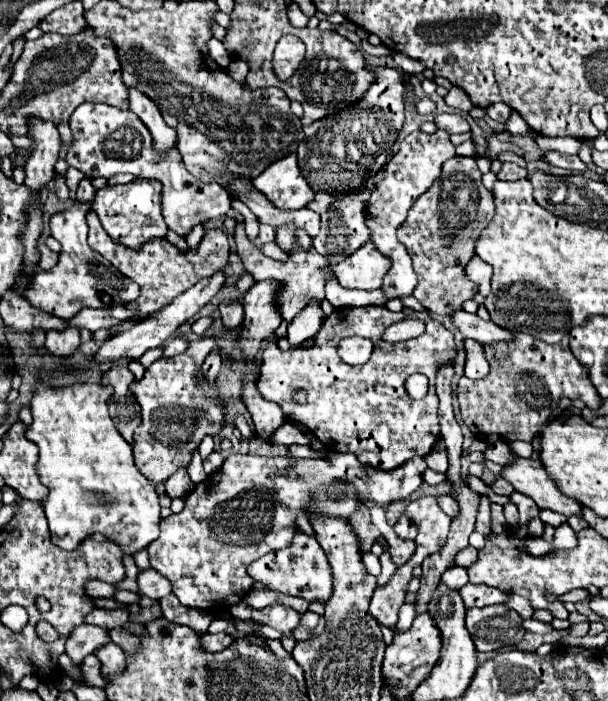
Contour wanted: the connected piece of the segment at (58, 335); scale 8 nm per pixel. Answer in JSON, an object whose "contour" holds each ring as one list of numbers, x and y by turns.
{"contour":[[67,327,63,331,49,331,45,339,45,347,49,349,49,353,75,353,79,343,79,331,75,327]]}

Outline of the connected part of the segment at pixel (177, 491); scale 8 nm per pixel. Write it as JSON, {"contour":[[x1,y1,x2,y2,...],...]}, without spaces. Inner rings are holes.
{"contour":[[177,469,169,479,167,479,167,495,169,497,185,497,193,489,193,483,187,475,187,469]]}

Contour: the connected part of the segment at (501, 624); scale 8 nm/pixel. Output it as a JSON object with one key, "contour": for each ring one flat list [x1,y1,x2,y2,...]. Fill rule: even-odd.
{"contour":[[505,605,467,609,467,629,477,651,497,651,501,647,513,647,525,635,519,613,507,609]]}

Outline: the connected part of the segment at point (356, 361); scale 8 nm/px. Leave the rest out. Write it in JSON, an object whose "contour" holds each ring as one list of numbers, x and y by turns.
{"contour":[[363,337,345,338,341,342,342,360,349,365,361,365,366,363,372,353,373,343]]}

